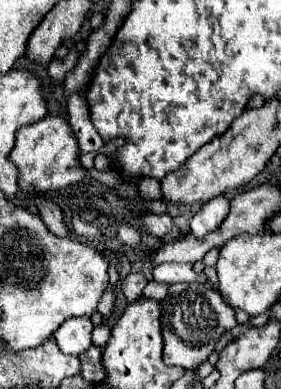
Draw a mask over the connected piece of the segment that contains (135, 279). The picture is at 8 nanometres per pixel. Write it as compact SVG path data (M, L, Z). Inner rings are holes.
M131 273L121 281L121 291L123 291L125 299L131 303L131 301L141 297L145 285L147 285L147 279L143 273Z

